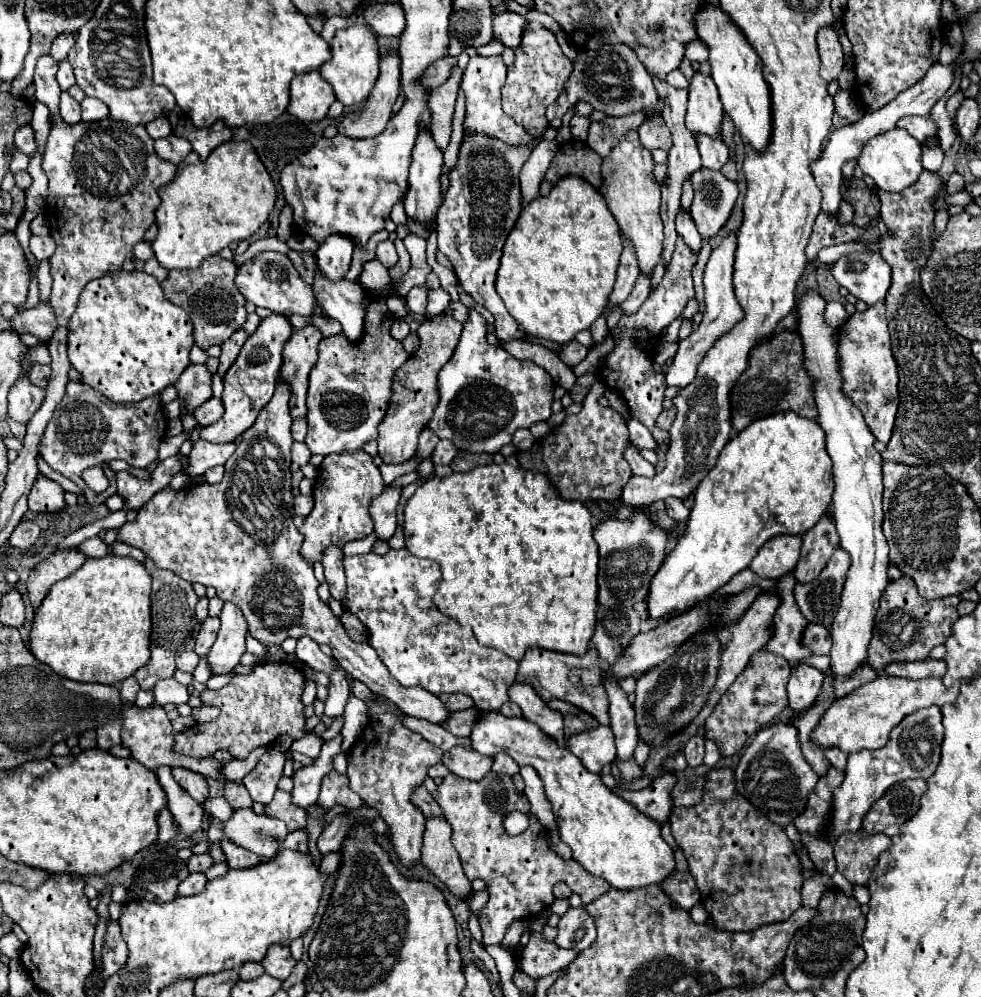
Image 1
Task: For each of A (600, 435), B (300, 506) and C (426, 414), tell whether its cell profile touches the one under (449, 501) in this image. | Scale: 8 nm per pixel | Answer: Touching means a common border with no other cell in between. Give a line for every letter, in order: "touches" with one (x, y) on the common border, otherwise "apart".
A: touches (552, 484)
B: apart
C: apart

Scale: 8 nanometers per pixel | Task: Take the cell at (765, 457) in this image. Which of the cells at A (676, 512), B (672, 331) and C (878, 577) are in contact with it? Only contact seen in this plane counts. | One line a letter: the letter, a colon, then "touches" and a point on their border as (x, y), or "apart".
A: touches (689, 512)
B: apart
C: touches (831, 460)

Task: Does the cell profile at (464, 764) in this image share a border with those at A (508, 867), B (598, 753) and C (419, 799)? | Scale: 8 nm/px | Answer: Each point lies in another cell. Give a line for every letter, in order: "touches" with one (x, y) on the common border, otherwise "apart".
A: touches (468, 778)
B: apart
C: apart

